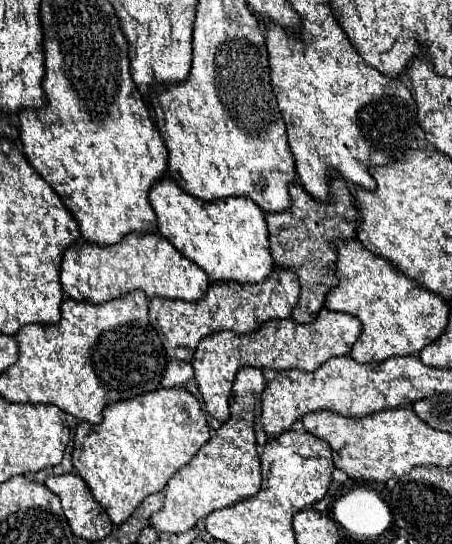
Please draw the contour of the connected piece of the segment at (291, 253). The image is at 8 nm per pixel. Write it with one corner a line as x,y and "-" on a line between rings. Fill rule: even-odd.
330,178
330,202
314,200
300,184
292,184
288,188
292,206
284,212
266,214
270,252
276,264
282,264
294,270
300,278
300,298
292,310
292,318
298,324
308,324
316,318
320,308
324,306
326,292
338,284
336,276
332,276
336,250
332,246
334,238
354,238
358,226
358,210
354,208
354,196
344,178

